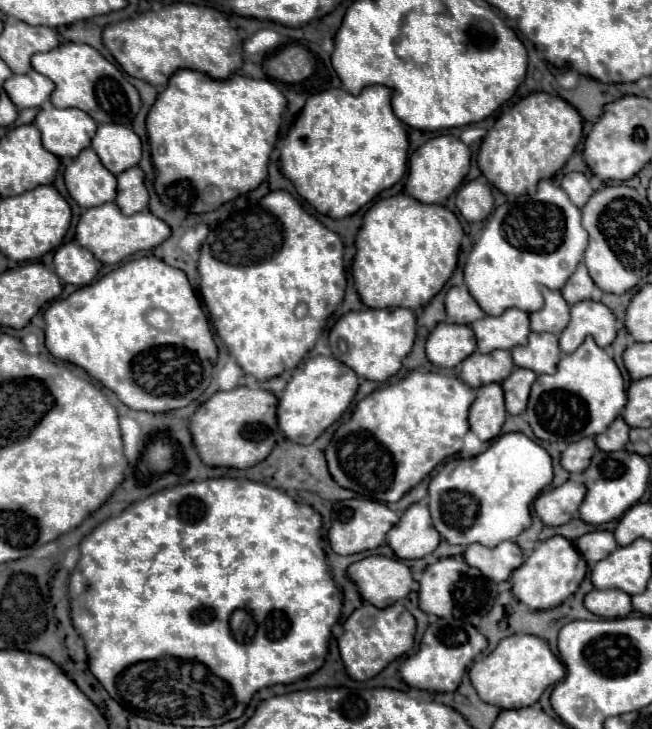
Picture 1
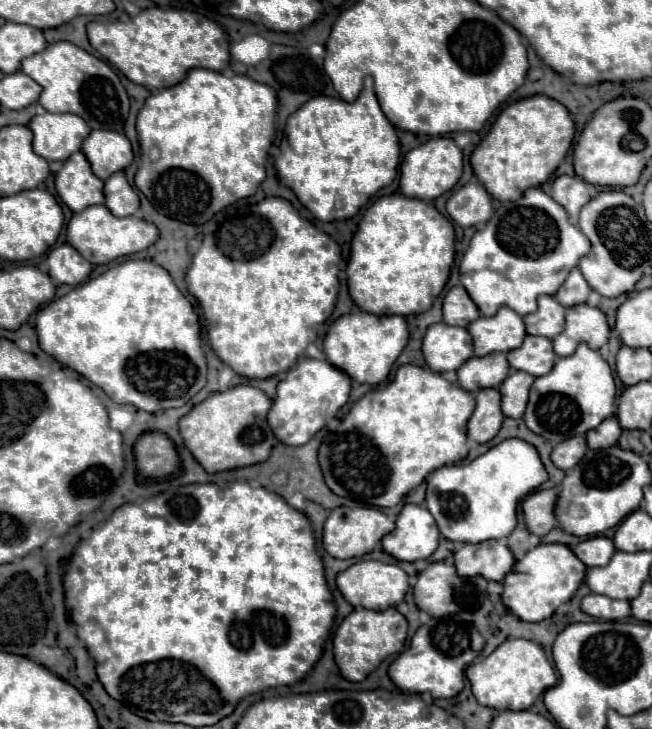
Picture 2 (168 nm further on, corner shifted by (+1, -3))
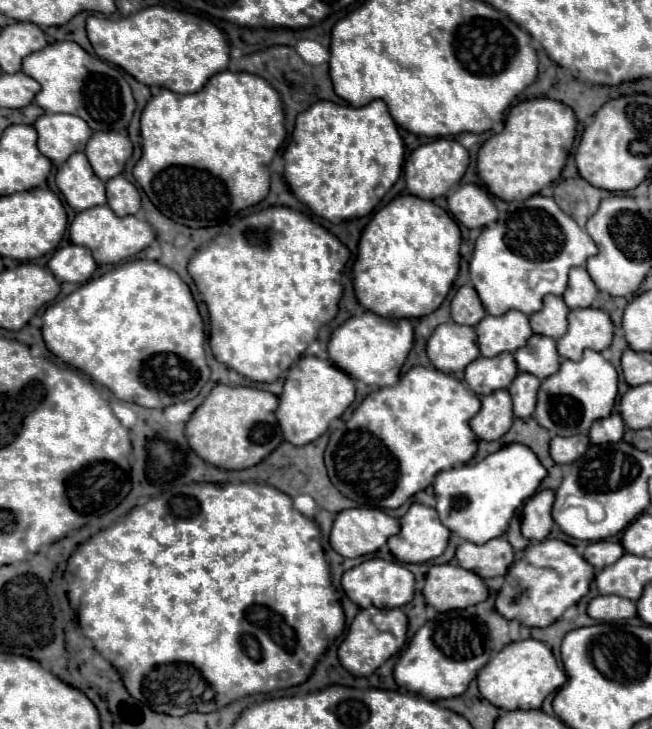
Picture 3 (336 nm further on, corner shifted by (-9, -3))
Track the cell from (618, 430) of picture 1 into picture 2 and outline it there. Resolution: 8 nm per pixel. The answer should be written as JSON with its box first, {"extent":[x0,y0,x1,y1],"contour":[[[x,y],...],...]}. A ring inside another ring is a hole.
{"extent":[588,417,622,449],"contour":[[[608,417],[608,421],[602,421],[592,433],[588,433],[588,447],[590,449],[608,449],[618,443],[622,435],[622,427],[616,421],[616,417]]]}

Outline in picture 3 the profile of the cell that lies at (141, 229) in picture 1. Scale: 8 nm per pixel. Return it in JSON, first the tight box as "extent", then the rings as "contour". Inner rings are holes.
{"extent":[70,205,156,263],"contour":[[[106,205],[90,207],[86,211],[80,211],[74,221],[70,223],[70,241],[74,245],[88,247],[92,251],[92,257],[96,263],[120,263],[122,259],[128,259],[136,255],[138,251],[146,249],[154,241],[156,233],[146,221],[140,221],[134,215],[128,217],[118,217],[114,211]]]}

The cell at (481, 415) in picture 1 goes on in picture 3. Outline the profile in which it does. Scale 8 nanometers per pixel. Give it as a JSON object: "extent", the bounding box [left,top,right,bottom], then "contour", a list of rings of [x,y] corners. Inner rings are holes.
{"extent":[472,391,512,441],"contour":[[[498,391],[482,397],[482,409],[472,419],[472,429],[480,439],[494,441],[510,429],[512,419],[512,399],[508,391]]]}

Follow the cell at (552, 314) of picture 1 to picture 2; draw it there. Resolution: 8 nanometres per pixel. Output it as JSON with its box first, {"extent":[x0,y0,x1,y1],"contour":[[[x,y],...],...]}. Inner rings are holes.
{"extent":[526,295,566,339],"contour":[[[540,295],[538,297],[538,311],[526,315],[526,331],[528,335],[542,335],[548,339],[554,339],[564,329],[564,315],[566,309],[552,297],[552,295]]]}

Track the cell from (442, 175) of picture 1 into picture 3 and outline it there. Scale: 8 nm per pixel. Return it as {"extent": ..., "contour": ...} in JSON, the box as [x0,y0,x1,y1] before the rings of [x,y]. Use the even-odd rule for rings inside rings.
{"extent":[404,139,468,199],"contour":[[[436,139],[432,143],[420,145],[410,153],[404,167],[408,191],[420,199],[434,199],[446,195],[452,185],[460,183],[466,167],[468,167],[468,151],[454,139]]]}

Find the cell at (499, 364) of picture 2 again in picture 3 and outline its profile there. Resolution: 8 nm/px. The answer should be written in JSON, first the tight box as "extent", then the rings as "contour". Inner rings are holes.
{"extent":[464,353,518,395],"contour":[[[500,353],[498,357],[478,357],[466,367],[464,381],[476,395],[490,395],[498,389],[508,389],[518,375],[518,367],[512,353]]]}

